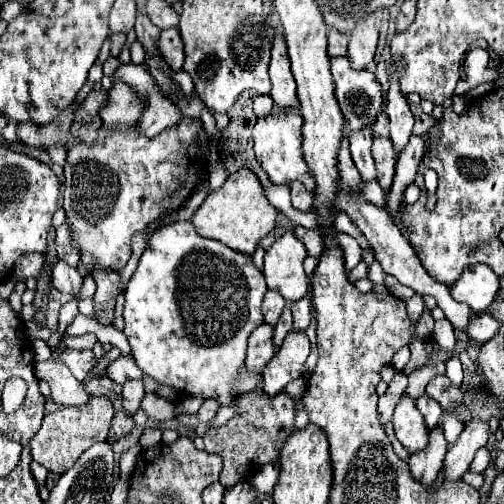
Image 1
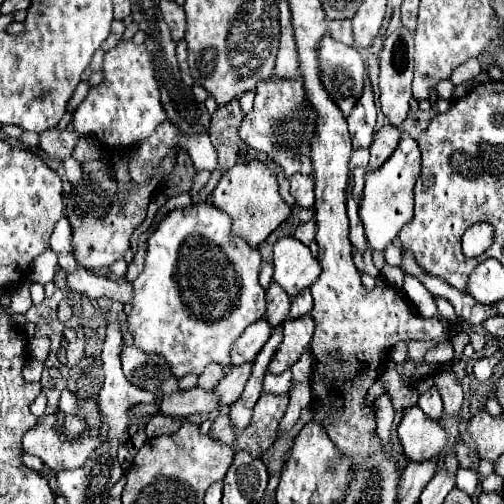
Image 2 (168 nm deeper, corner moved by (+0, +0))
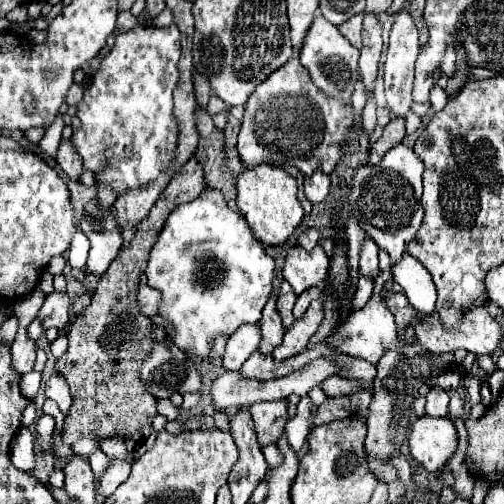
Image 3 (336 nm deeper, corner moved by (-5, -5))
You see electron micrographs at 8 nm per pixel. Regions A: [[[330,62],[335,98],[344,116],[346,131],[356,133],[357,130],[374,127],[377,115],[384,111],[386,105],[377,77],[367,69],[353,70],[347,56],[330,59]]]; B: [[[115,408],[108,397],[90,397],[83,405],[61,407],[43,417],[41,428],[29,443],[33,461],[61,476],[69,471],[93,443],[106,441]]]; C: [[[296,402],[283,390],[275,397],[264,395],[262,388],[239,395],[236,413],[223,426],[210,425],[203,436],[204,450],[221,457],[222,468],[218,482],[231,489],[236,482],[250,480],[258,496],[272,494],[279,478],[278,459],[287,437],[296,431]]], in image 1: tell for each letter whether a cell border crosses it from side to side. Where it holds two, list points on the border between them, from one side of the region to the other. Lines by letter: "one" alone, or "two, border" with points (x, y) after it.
A: one
B: one
C: two, border (277, 464), (266, 463), (251, 480)

